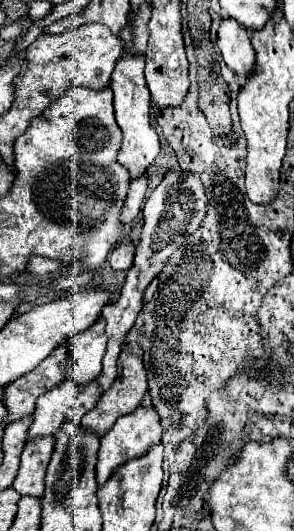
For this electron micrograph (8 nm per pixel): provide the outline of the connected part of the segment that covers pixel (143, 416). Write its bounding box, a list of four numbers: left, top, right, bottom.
[97,408,161,484]

